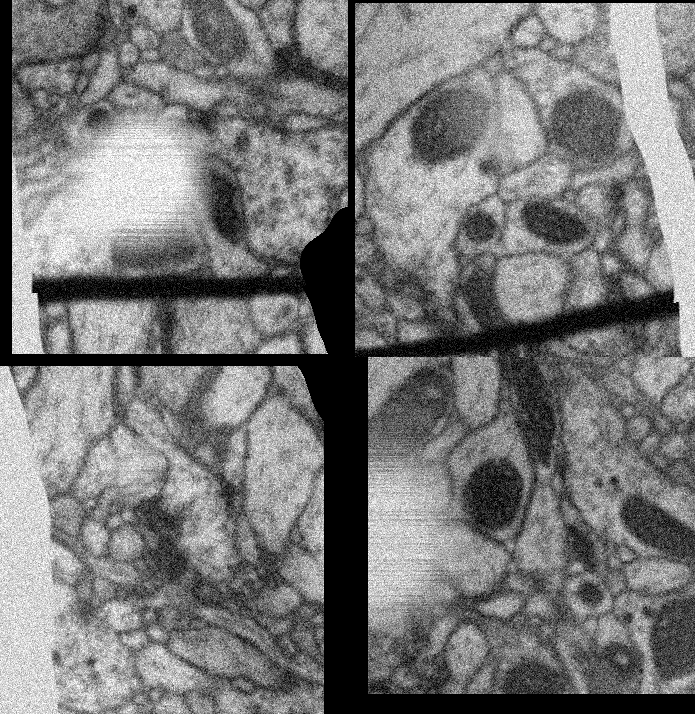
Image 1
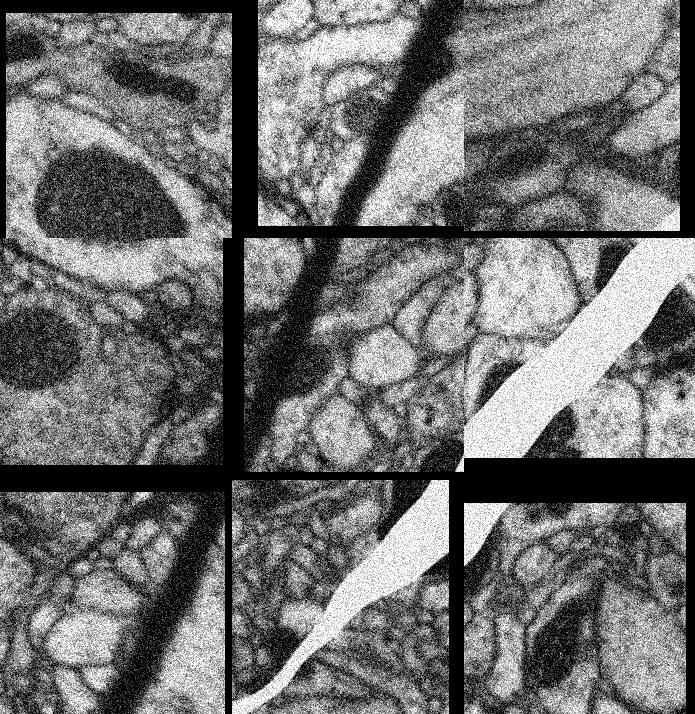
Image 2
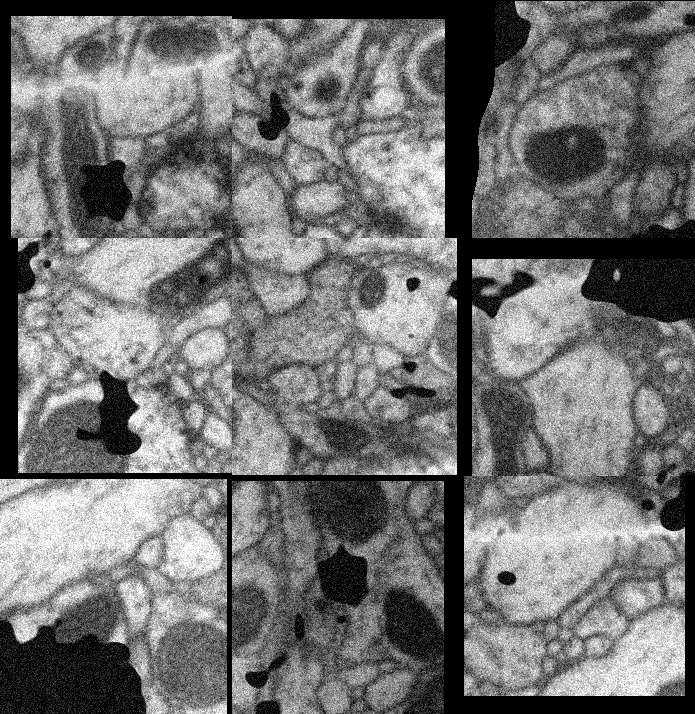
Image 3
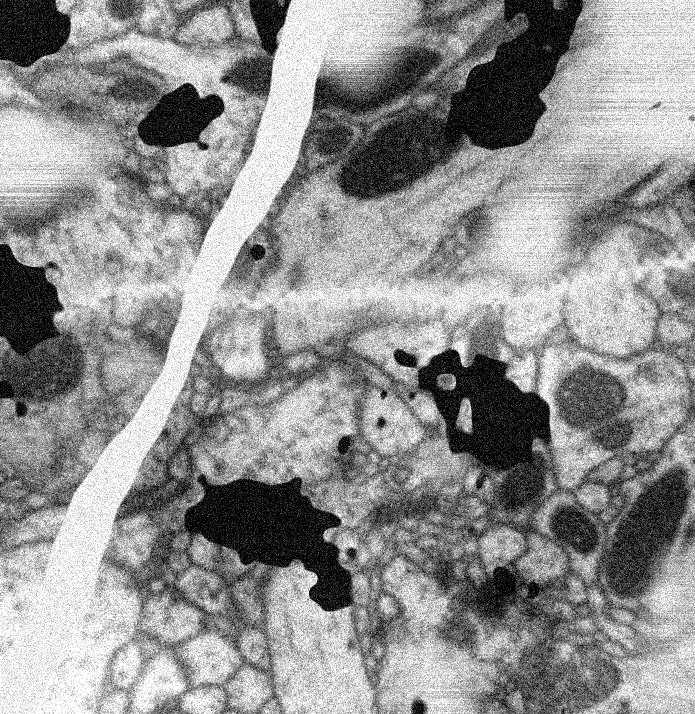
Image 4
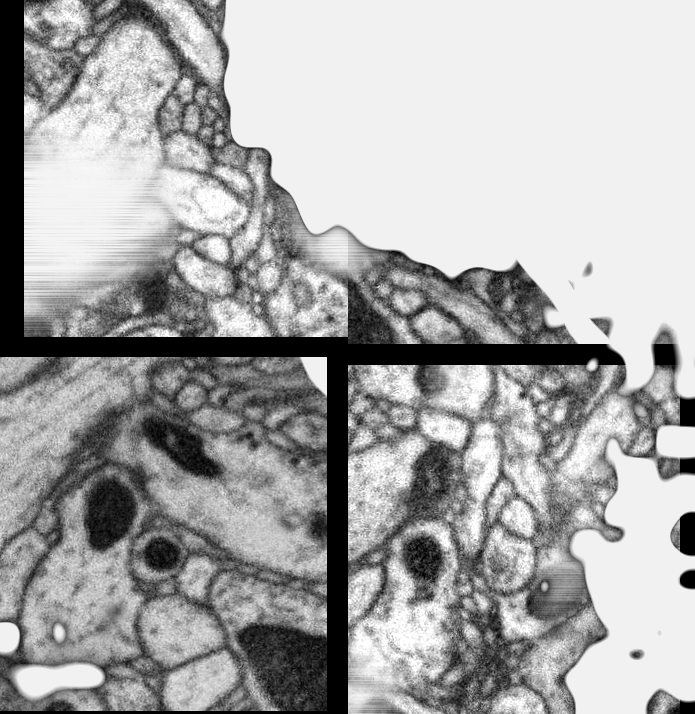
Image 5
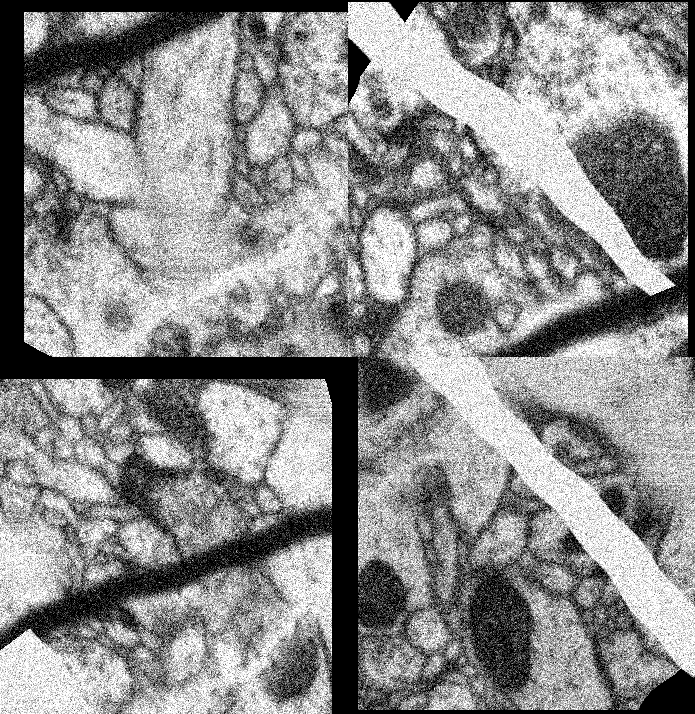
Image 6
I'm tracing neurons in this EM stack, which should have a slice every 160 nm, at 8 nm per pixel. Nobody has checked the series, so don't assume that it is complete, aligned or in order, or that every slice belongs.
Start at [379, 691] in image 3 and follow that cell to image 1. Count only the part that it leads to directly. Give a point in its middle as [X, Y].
[649, 576]

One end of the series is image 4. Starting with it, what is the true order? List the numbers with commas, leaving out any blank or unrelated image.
4, 2, 5, 6, 1, 3

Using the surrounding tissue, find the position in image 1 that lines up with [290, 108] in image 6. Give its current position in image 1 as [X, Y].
[636, 374]

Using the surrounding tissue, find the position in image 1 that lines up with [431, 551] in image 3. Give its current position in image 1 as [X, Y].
[655, 433]

